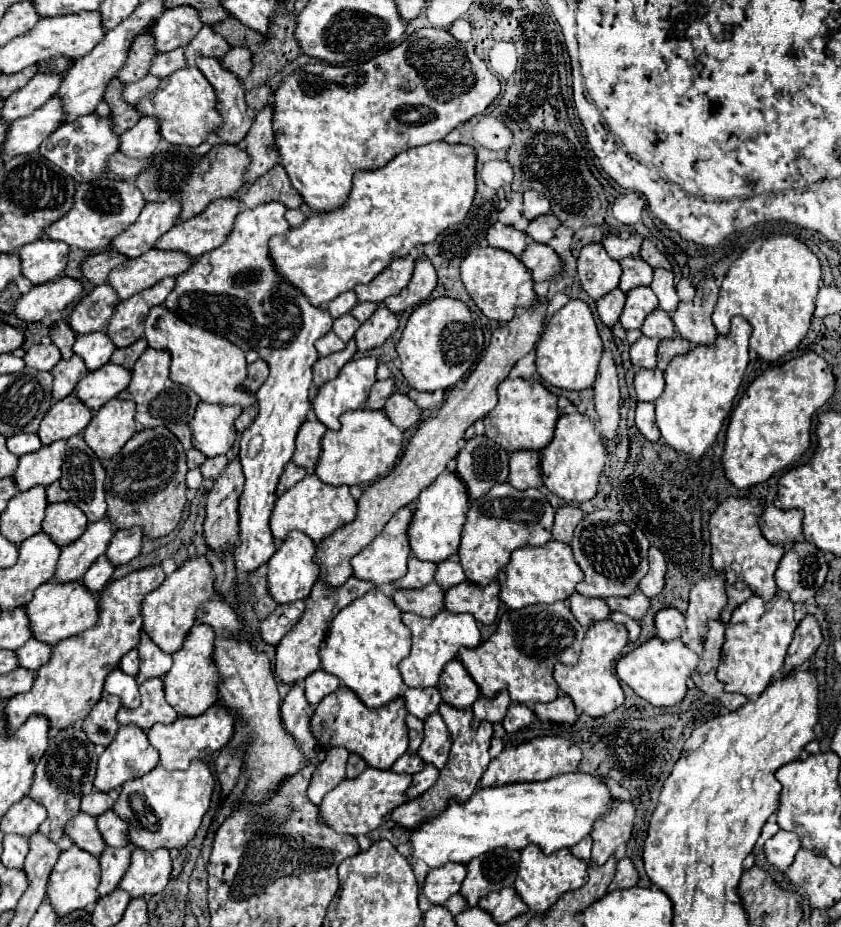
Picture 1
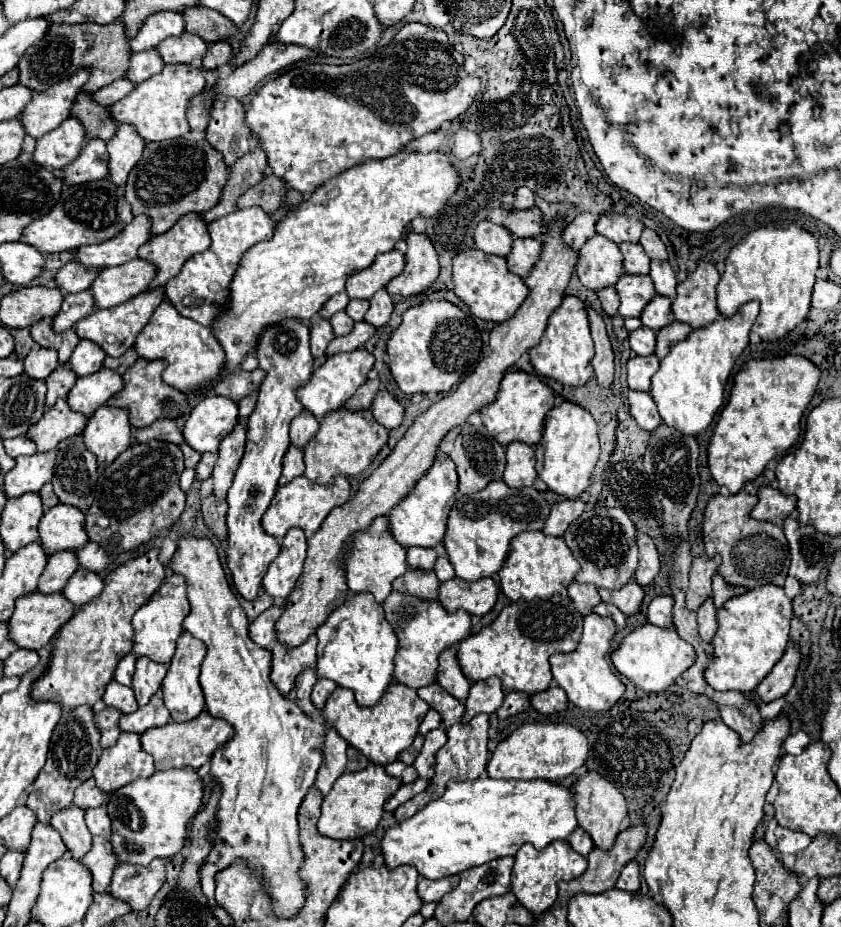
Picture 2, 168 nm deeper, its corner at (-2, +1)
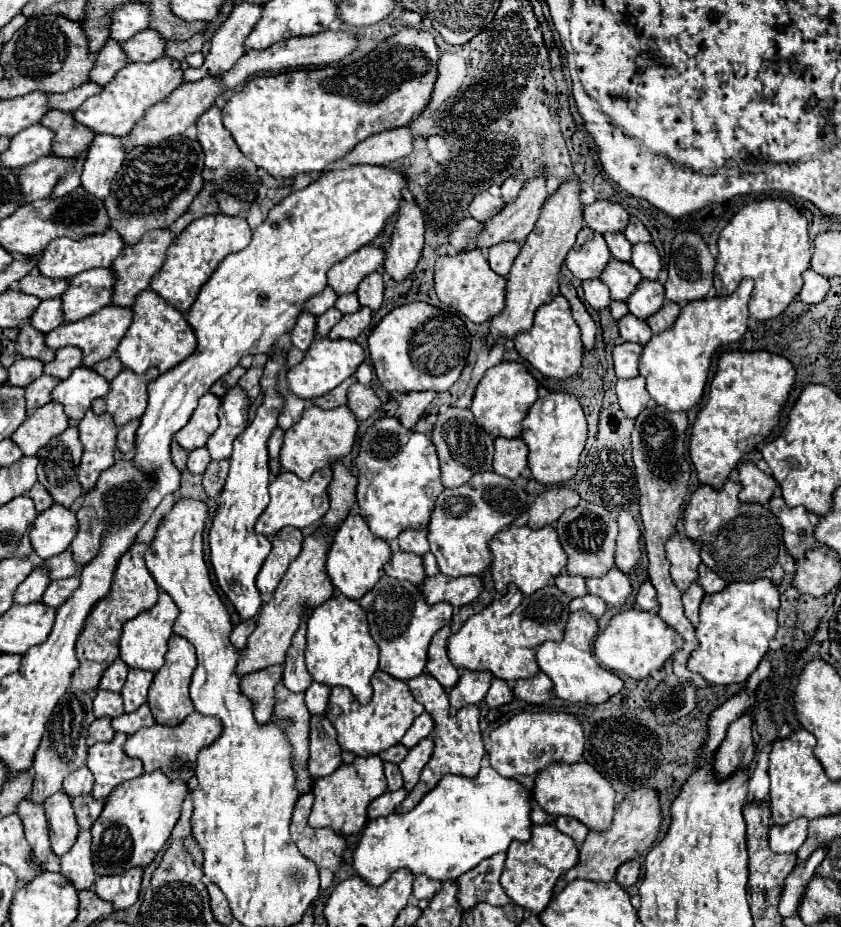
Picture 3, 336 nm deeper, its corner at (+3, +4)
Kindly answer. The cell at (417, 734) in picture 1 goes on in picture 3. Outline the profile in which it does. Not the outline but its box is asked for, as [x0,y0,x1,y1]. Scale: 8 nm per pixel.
[380,745,408,763]

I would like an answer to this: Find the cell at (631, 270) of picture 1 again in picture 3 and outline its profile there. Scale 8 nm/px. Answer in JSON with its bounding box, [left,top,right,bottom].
[604,233,632,263]

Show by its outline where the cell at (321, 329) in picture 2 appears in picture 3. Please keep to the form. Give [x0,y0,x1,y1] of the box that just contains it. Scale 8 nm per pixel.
[292,313,316,351]

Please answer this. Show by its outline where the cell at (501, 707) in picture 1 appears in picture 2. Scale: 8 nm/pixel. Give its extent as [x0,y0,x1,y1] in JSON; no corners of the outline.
[463,676,503,720]

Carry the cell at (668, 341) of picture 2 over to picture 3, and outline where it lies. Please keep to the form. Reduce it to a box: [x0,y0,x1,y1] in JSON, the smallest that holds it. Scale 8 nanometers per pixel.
[648,303,682,335]

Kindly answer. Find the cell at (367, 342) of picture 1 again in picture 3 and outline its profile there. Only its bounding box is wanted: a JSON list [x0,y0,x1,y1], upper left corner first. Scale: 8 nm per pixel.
[356,273,384,313]

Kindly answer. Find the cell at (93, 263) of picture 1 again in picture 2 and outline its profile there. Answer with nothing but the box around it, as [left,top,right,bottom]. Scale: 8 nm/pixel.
[55,260,99,294]

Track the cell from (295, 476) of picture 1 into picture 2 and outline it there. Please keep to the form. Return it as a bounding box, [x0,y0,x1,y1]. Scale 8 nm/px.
[279,444,305,484]

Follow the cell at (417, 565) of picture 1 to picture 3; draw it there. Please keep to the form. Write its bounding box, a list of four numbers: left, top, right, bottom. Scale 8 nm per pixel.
[398,529,430,557]

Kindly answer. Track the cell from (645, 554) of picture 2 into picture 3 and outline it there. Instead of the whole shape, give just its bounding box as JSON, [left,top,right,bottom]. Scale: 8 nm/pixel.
[616,513,642,573]

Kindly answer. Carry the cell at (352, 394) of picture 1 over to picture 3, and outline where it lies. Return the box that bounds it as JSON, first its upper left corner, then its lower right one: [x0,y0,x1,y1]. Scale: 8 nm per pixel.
[286,339,366,401]

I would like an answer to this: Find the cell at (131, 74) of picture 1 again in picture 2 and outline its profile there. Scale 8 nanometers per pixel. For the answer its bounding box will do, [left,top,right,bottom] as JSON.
[17,20,129,92]

